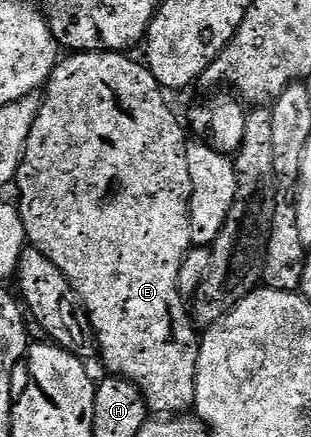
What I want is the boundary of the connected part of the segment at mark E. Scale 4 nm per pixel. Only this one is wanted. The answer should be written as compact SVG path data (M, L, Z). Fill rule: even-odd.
M75 52L59 59L51 74L48 83L45 85L44 93L41 97L42 109L38 112L36 122L32 126L32 134L28 134L28 142L26 149L22 155L22 161L18 167L18 175L16 177L16 189L18 188L17 199L20 201L20 211L22 214L22 221L26 227L26 239L29 247L40 250L40 254L44 254L44 258L51 260L58 269L70 279L70 285L76 290L78 297L82 299L82 305L86 307L86 313L90 316L90 321L94 327L94 333L98 339L98 356L102 364L107 369L105 370L111 376L123 376L124 379L130 380L136 387L142 391L142 396L146 400L146 407L154 414L186 414L193 409L194 395L196 394L196 374L198 373L198 345L200 343L200 332L196 327L193 319L191 309L188 307L187 301L180 294L178 289L178 279L180 278L180 266L184 262L184 258L191 250L192 230L190 229L190 179L188 178L188 158L186 157L186 145L188 143L188 132L182 124L178 121L178 116L172 109L166 105L164 97L164 90L156 82L156 78L151 74L150 69L146 67L145 63L134 60L129 60L129 55L120 52Z

